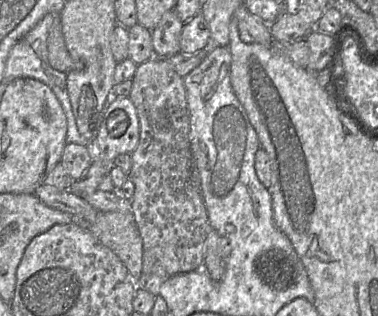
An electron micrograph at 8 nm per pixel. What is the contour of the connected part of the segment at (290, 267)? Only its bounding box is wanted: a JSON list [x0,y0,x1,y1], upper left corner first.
[258,250,306,291]

